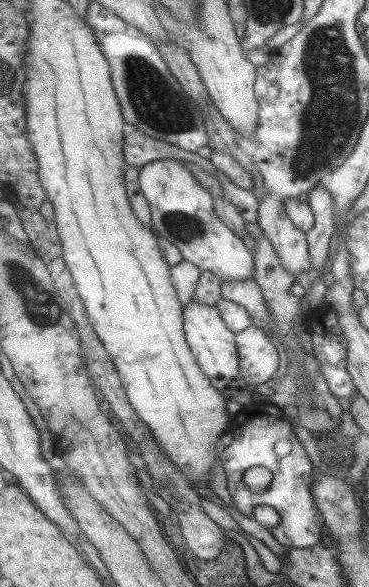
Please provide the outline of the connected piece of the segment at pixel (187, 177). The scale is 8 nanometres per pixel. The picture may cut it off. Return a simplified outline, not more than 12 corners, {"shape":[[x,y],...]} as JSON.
{"shape":[[173,158],[142,167],[153,223],[184,260],[225,282],[256,255],[213,192]]}

